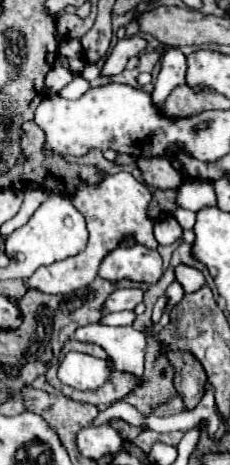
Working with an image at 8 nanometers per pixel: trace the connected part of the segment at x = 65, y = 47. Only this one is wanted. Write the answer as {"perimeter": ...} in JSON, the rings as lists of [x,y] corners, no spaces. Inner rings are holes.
{"perimeter":[[[62,40],[60,42],[60,52],[70,60],[70,68],[72,70],[82,70],[84,68],[84,64],[80,62],[82,44],[78,40]]]}

